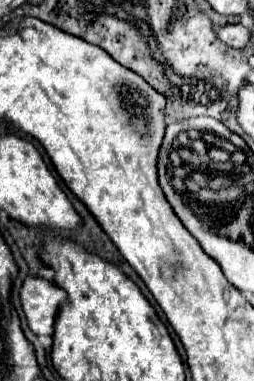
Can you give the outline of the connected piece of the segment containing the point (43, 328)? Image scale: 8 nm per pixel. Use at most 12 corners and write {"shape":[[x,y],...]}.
{"shape":[[26,276],[20,304],[36,336],[52,336],[66,294]]}

